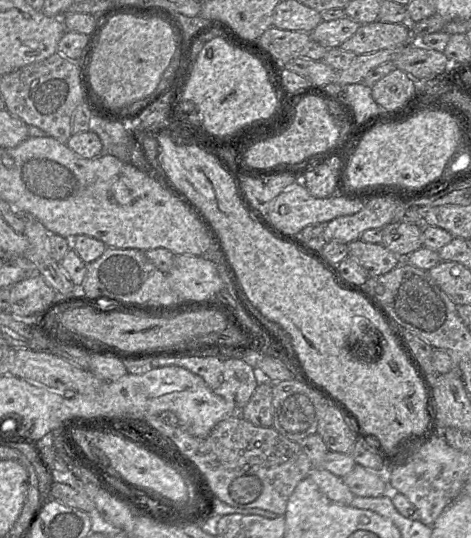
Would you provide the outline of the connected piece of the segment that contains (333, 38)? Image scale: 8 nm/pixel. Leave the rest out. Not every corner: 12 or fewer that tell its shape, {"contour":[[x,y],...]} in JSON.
{"contour":[[346,16],[322,21],[310,33],[326,48],[336,48],[361,25]]}

